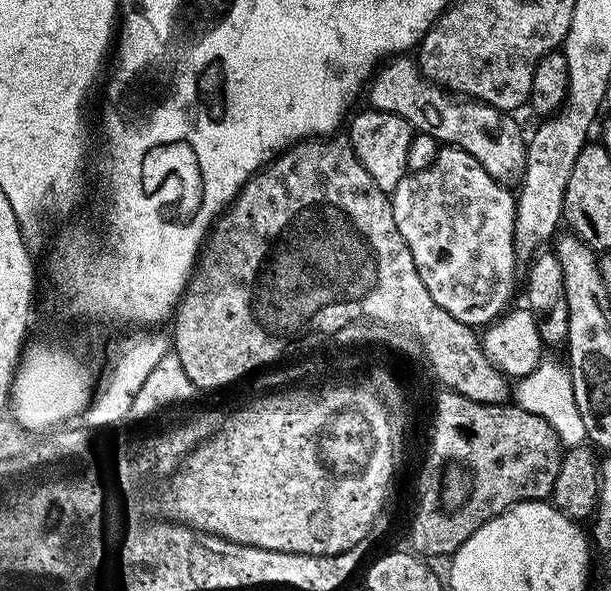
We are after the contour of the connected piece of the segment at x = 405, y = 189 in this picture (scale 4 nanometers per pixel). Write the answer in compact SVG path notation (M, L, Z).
M449 146L439 147L432 166L419 172L407 171L392 194L396 226L400 226L400 234L404 234L408 250L412 250L428 294L432 294L436 306L448 310L460 322L471 326L489 325L507 311L506 303L514 296L514 279L520 267L514 249L515 201L515 193L492 178L472 154Z

